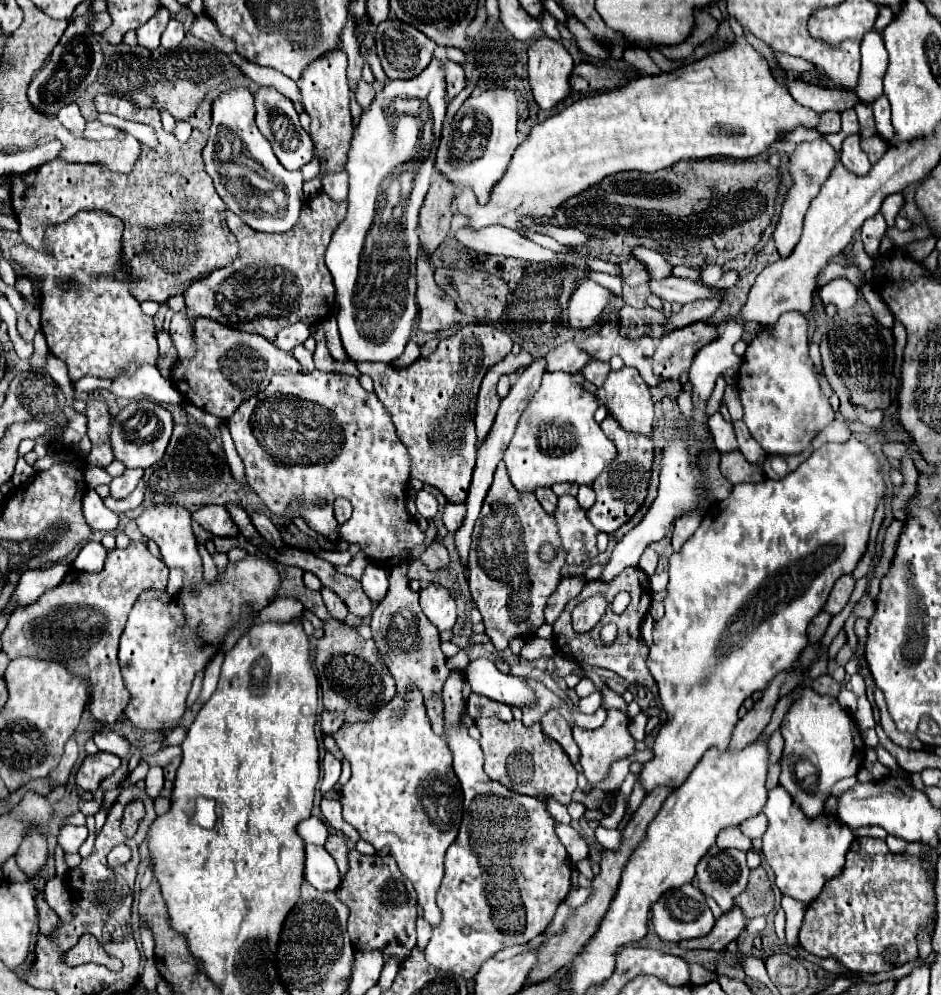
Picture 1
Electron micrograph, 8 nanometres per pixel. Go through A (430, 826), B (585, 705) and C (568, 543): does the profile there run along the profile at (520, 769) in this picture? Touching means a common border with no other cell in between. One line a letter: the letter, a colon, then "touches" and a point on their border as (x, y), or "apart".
A: apart
B: apart
C: apart

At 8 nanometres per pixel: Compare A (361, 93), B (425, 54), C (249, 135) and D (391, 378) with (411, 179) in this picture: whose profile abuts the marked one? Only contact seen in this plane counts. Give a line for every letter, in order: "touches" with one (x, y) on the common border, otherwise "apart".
A: touches (373, 99)
B: touches (412, 76)
C: apart
D: touches (374, 361)

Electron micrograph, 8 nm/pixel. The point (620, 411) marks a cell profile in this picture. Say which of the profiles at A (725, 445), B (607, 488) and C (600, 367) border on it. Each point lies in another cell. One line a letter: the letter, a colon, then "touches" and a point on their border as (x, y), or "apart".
A: apart
B: touches (627, 429)
C: touches (605, 379)

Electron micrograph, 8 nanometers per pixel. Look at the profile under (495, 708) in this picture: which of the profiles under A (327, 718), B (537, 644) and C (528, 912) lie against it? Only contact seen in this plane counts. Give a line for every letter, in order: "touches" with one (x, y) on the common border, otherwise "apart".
A: apart
B: apart
C: touches (465, 706)

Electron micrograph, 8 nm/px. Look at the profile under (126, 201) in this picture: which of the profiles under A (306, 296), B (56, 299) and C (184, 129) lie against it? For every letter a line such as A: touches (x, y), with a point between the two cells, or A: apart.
A: touches (225, 265)
B: touches (69, 219)
C: touches (183, 141)

